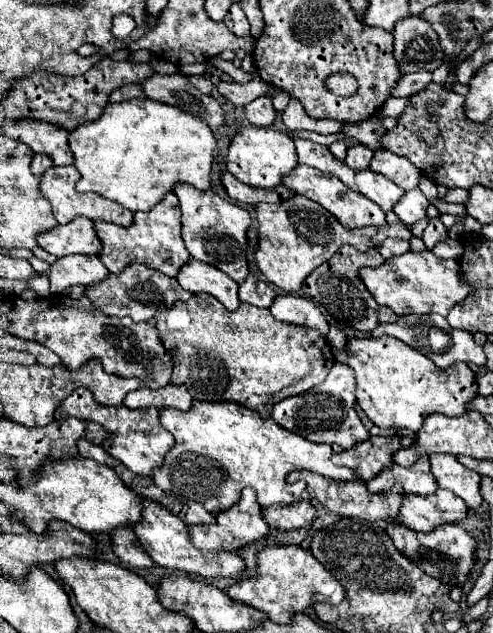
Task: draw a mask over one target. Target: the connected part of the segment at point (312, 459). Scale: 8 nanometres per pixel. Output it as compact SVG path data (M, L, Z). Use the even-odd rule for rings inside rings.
M195 401L189 412L165 408L161 410L161 424L175 436L175 446L165 456L161 470L157 468L153 472L153 482L177 498L201 502L211 514L219 514L239 502L245 486L257 492L257 502L263 508L299 502L306 483L299 480L287 484L287 474L295 470L309 470L343 482L361 480L355 470L333 464L331 458L343 452L341 446L307 442L299 434L285 430L271 418L261 418L255 410L241 404Z

